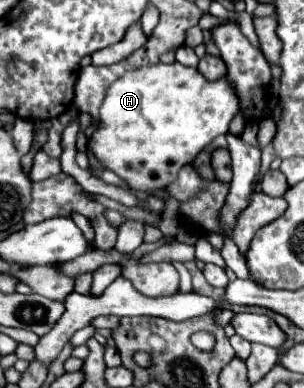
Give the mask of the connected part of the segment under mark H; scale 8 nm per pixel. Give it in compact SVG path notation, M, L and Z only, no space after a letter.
M156 63L124 73L106 89L104 103L100 107L88 151L106 169L114 171L130 189L146 193L164 193L164 189L178 177L178 171L192 163L194 157L218 135L228 133L228 125L240 109L238 95L230 87L228 79L208 83L198 69L184 67L180 63Z

